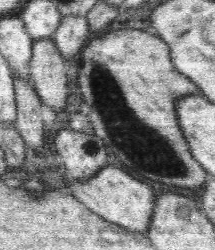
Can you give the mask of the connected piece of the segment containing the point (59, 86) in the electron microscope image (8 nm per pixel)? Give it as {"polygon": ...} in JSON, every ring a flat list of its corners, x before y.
{"polygon":[[54,37,33,41,33,55,28,63,31,81,41,101,56,113,67,101,67,61,62,57]]}

